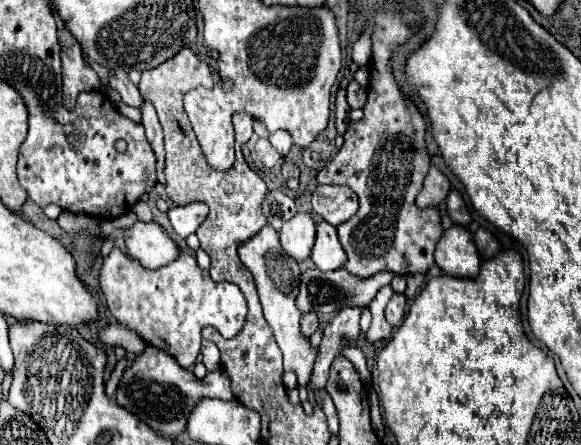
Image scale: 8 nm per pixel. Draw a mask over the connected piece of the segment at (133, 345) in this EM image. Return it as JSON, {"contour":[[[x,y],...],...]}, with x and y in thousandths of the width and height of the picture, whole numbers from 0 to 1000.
{"contour":[[[189,728],[182,742],[176,742],[172,764],[179,773],[189,773],[189,778],[210,778],[210,782],[217,782],[220,791],[227,791],[234,800],[244,796],[251,787],[251,778],[255,778],[244,764],[244,755],[238,755],[238,746],[227,746],[224,737],[203,733],[203,728]]]}

